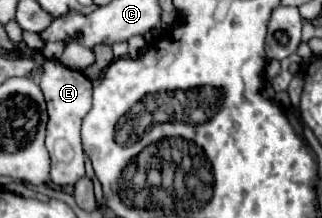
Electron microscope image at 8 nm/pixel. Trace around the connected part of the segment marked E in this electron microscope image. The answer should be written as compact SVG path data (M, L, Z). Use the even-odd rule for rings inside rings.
M45 59L41 65L39 87L47 101L47 139L45 145L51 155L51 181L59 187L73 187L81 177L85 177L85 153L81 145L81 121L91 107L93 85L85 73L65 67L57 59Z

